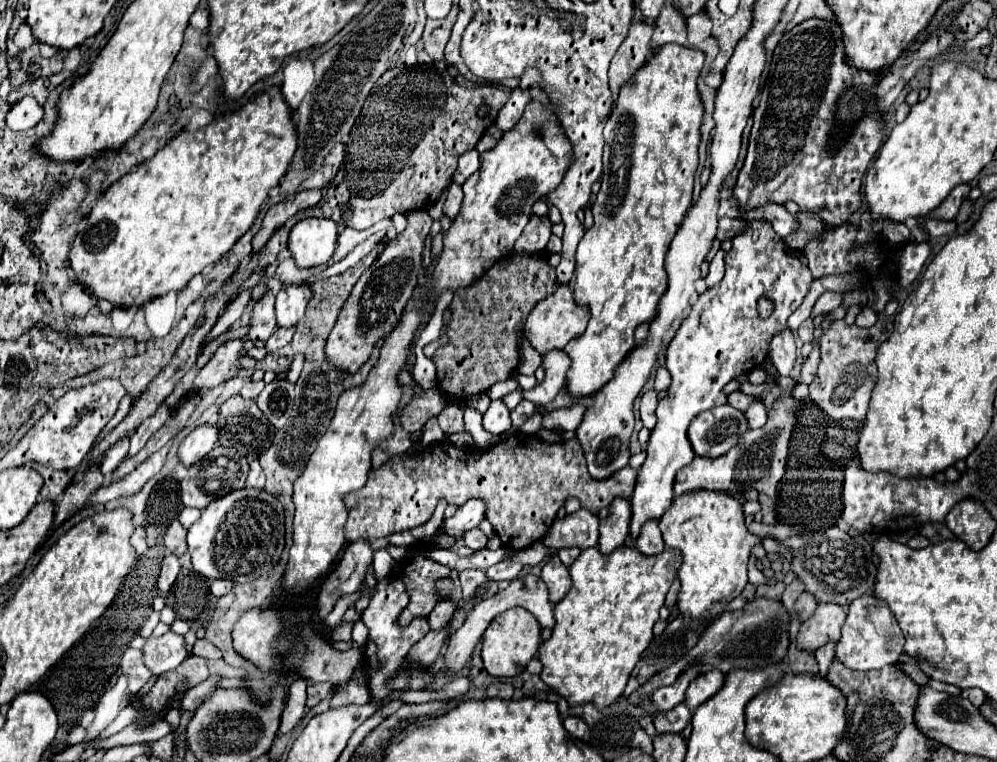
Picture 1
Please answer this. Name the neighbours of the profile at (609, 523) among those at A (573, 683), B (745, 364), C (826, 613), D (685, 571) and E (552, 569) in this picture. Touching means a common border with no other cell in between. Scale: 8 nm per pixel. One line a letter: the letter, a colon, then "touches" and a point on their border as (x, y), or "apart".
A: touches (612, 550)
B: touches (630, 520)
C: apart
D: apart
E: apart

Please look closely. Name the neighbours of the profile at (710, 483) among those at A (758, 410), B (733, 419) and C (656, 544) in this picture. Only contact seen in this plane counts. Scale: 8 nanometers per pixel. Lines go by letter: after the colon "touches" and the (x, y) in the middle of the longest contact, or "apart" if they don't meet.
A: touches (763, 425)
B: touches (726, 452)
C: apart

